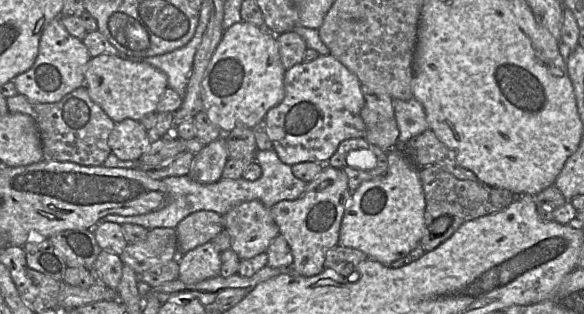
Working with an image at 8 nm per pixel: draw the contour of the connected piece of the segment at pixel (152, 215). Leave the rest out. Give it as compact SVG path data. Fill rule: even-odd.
M274 149L257 150L254 162L260 165L262 174L256 181L248 181L243 177L236 180L220 179L218 182L203 184L192 180L189 176L171 176L162 179L168 194L168 204L160 209L145 214L123 216L109 214L100 219L100 222L112 222L117 224L132 223L145 227L173 228L175 229L180 221L197 211L213 211L223 216L235 206L252 200L260 201L265 207L271 208L273 205L283 200L297 200L304 195L308 183L296 178L290 165L283 163Z

